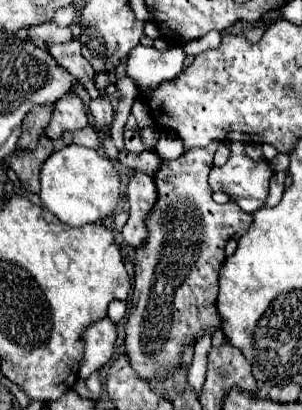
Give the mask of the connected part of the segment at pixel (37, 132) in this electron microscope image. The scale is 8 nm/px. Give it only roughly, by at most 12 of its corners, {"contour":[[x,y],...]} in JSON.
{"contour":[[34,107],[22,125],[18,151],[32,151],[52,117]]}

